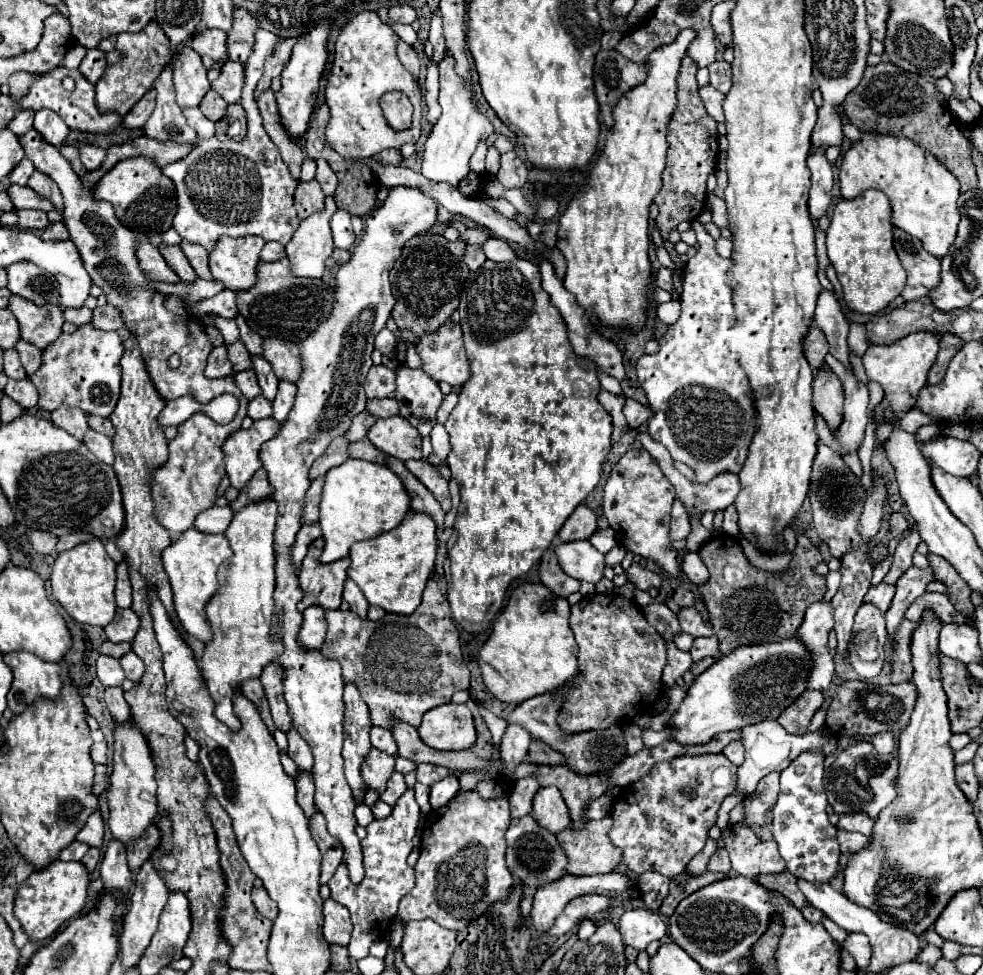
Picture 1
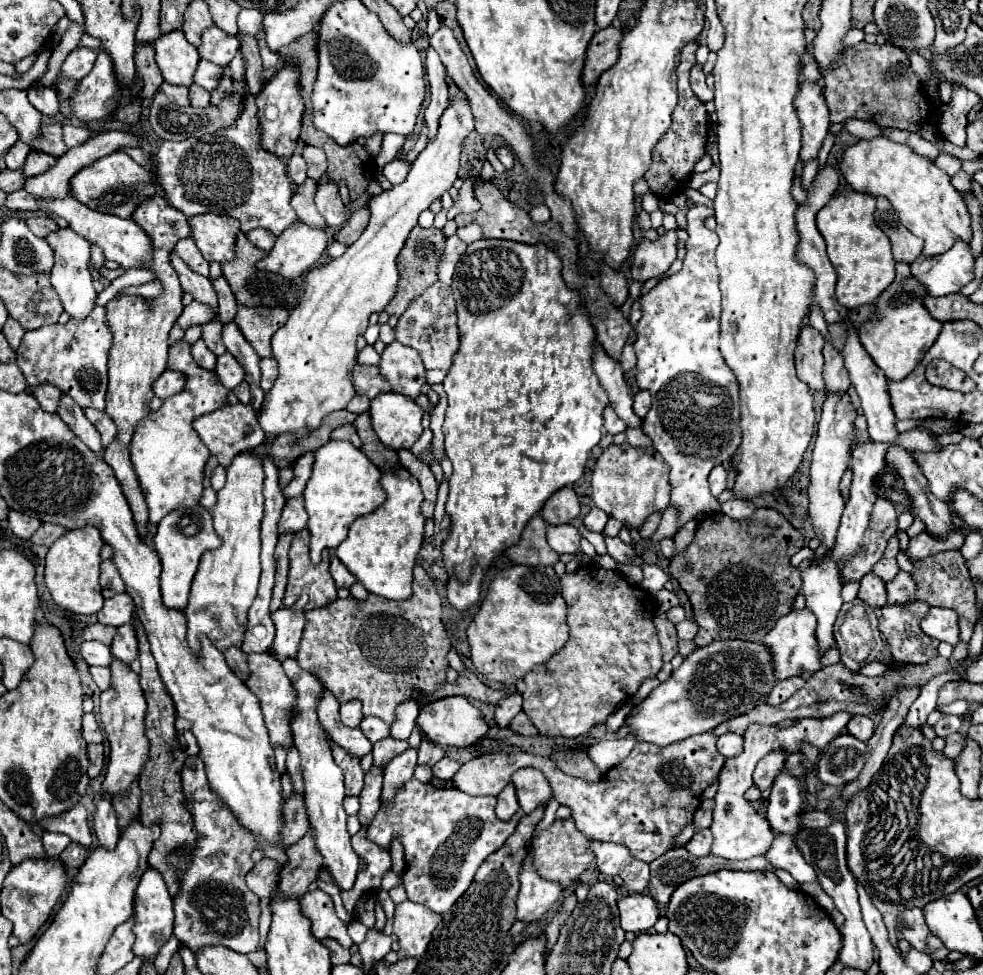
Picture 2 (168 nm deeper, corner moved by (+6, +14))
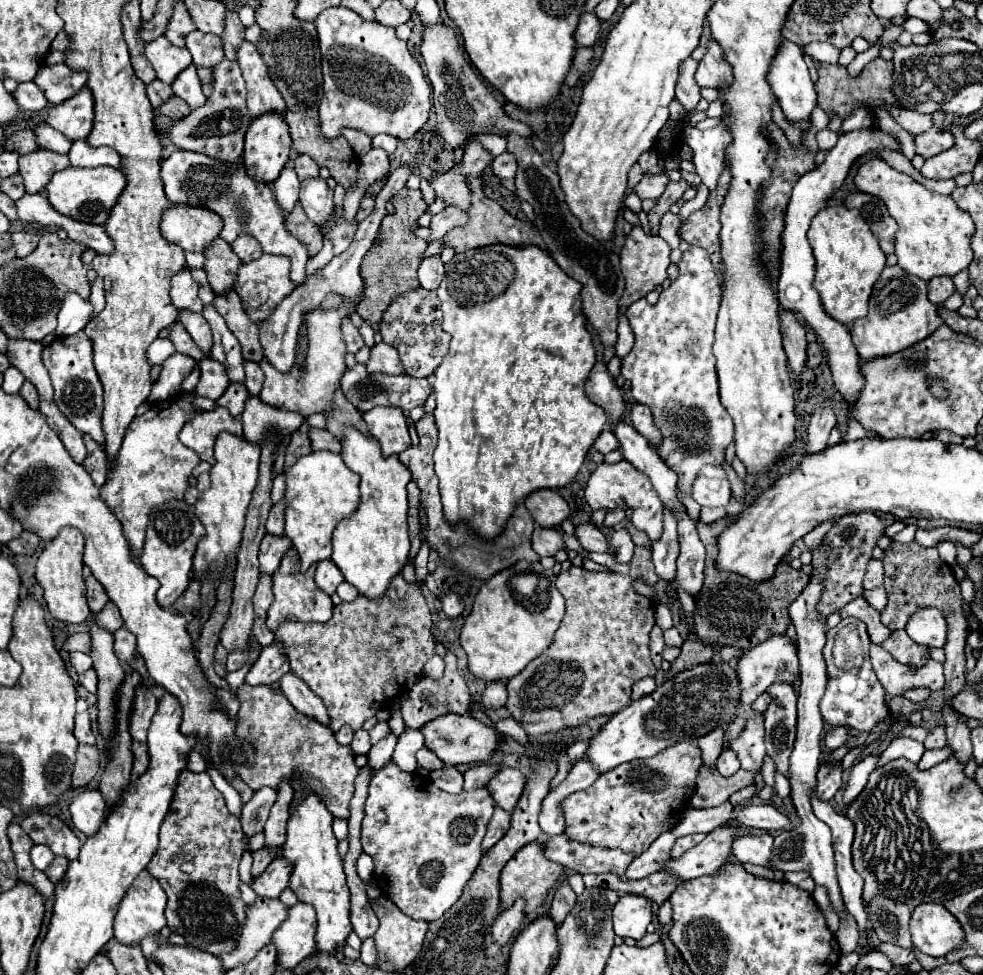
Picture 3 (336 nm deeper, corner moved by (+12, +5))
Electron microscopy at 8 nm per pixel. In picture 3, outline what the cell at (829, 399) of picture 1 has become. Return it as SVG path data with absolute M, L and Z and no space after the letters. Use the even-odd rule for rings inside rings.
M782 311L780 315L782 323L782 341L784 341L784 351L788 355L788 367L792 373L802 375L806 369L806 329L804 325L796 319L794 313Z

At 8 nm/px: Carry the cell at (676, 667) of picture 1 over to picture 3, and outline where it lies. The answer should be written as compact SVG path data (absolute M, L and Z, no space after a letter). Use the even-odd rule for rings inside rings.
M658 625L650 631L650 651L652 651L652 661L654 661L656 669L660 669L662 651L664 651L664 639L662 639L662 629Z

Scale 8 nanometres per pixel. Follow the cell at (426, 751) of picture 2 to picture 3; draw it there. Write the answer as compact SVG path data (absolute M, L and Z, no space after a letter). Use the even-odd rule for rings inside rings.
M422 747L418 753L416 753L416 759L418 759L418 765L428 769L428 771L434 771L434 769L442 769L444 763L426 747Z

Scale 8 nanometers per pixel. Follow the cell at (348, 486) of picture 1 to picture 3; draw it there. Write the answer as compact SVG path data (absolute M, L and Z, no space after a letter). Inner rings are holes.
M314 451L298 459L286 471L286 529L300 555L300 571L306 573L312 563L330 559L332 531L346 515L352 515L360 503L360 475L350 471L342 457L332 451Z

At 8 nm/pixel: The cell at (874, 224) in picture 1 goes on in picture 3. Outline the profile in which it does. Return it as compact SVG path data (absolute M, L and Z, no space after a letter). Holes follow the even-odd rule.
M844 205L818 211L808 229L808 241L816 259L814 287L820 291L826 313L844 325L864 317L868 313L868 299L874 283L886 265L886 255L878 247L878 239L872 235L860 211L846 209Z

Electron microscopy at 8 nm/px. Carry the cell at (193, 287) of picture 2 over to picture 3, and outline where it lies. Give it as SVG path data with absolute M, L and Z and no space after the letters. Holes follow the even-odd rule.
M182 311L178 321L186 327L186 331L190 333L190 337L196 341L196 345L204 351L210 353L210 345L212 345L212 333L210 333L210 325L206 323L202 313L192 313L192 311Z

